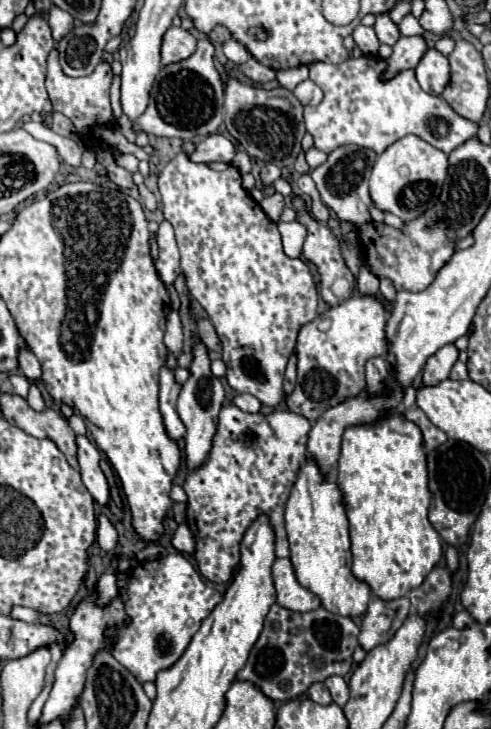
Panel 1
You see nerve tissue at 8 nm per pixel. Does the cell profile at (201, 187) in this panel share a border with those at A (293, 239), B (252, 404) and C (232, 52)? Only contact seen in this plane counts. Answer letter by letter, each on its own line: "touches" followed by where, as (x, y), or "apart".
A: touches (283, 245)
B: touches (255, 398)
C: apart

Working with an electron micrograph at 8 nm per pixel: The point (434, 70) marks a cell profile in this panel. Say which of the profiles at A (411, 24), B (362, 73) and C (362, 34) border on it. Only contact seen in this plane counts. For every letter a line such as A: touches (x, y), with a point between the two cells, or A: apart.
A: apart
B: touches (421, 86)
C: apart

